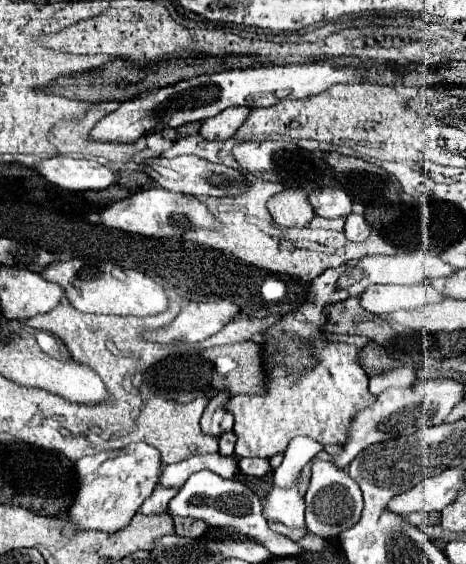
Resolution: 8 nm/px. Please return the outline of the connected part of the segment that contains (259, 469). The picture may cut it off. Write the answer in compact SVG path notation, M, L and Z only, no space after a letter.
M242 458L238 460L238 466L244 474L248 476L256 476L256 478L262 478L266 474L272 474L272 466L268 460L260 460L260 458Z

